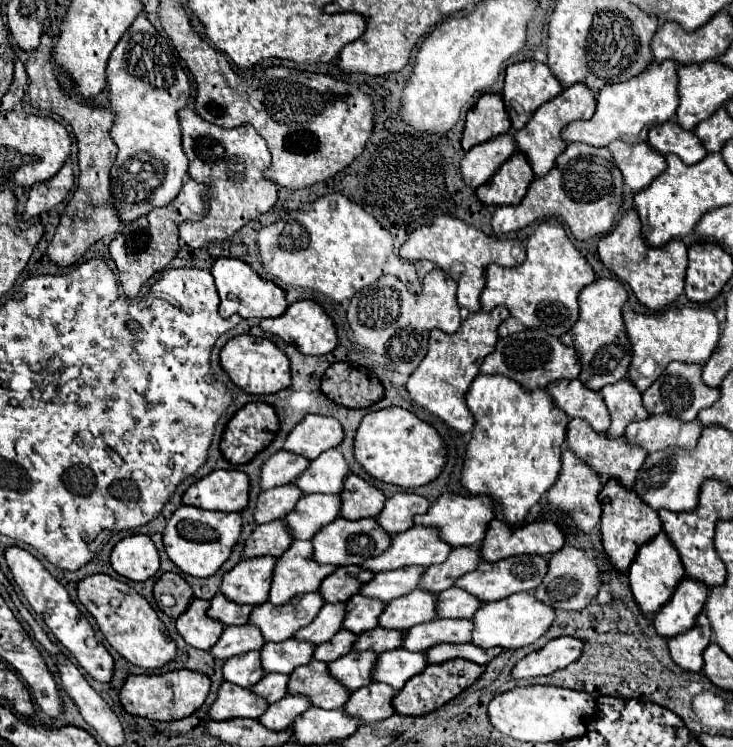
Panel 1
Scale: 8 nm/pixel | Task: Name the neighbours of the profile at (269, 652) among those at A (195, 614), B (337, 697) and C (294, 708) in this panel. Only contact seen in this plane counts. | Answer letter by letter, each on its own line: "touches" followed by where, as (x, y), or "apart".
A: apart
B: touches (299, 666)
C: apart

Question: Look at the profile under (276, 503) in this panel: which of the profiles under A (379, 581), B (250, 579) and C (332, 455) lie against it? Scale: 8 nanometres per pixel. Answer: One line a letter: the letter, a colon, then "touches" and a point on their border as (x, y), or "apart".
A: apart
B: apart
C: touches (297, 487)

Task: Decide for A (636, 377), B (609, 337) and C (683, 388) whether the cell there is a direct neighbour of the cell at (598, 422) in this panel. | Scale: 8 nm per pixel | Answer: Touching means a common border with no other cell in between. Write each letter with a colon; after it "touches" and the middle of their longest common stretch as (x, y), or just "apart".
A: apart
B: touches (586, 386)
C: apart

